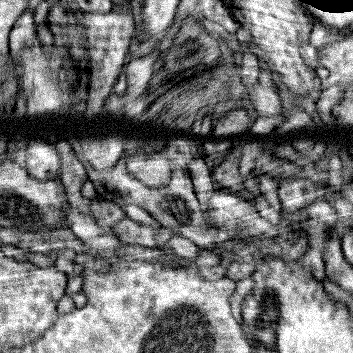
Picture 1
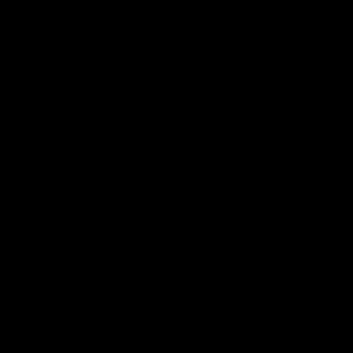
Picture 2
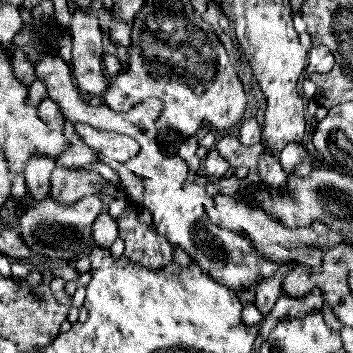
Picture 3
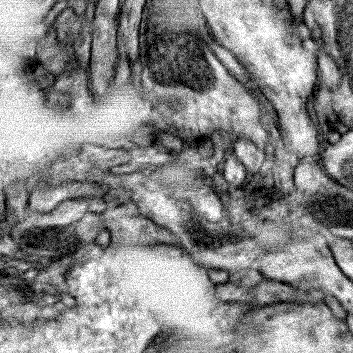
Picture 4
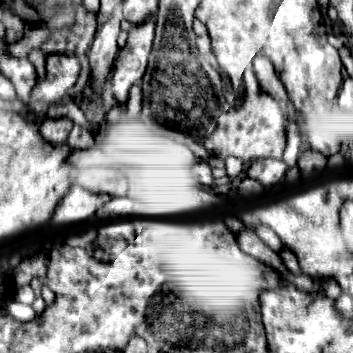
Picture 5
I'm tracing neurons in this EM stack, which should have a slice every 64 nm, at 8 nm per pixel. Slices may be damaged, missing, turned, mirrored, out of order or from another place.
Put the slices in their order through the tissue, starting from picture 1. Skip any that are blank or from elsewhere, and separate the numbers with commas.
1, 3, 4, 5

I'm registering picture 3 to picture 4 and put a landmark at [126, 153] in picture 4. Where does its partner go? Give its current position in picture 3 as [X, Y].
[118, 138]

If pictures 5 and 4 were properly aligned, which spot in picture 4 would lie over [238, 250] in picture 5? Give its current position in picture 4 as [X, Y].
[220, 299]

